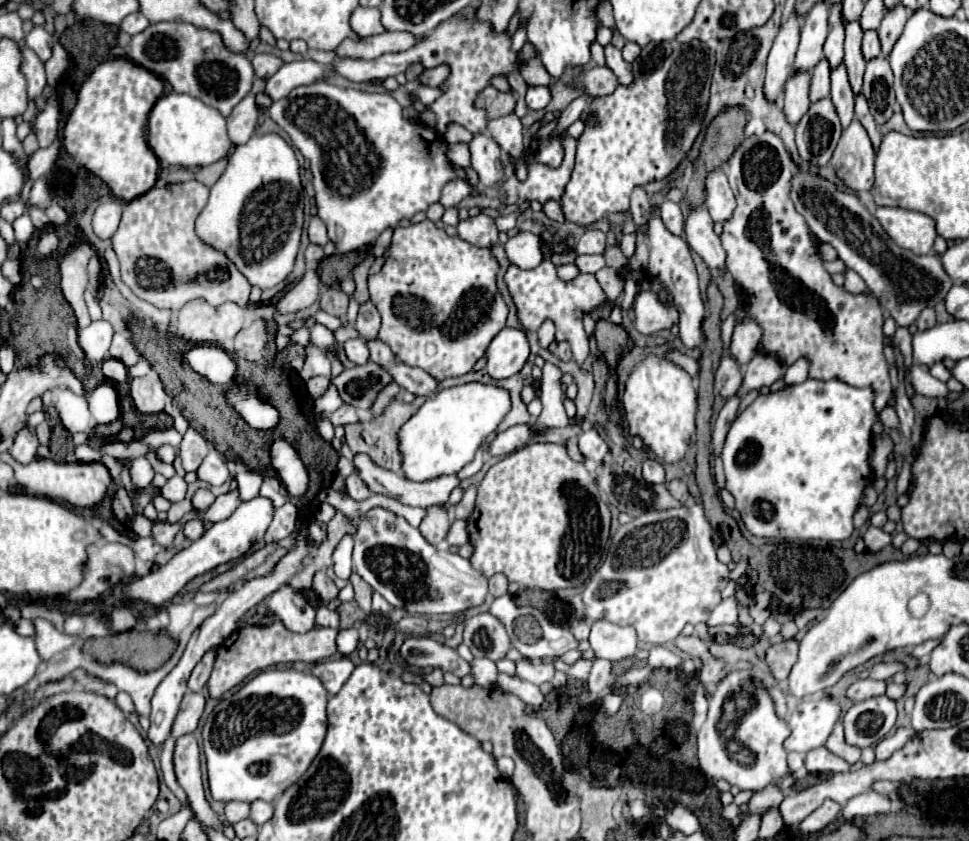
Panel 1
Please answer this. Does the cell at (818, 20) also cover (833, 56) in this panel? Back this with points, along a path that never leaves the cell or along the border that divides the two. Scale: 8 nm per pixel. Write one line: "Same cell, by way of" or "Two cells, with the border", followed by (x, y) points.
Two cells, with the border (823, 58), (824, 43), (826, 42), (826, 39), (829, 35), (829, 6)

